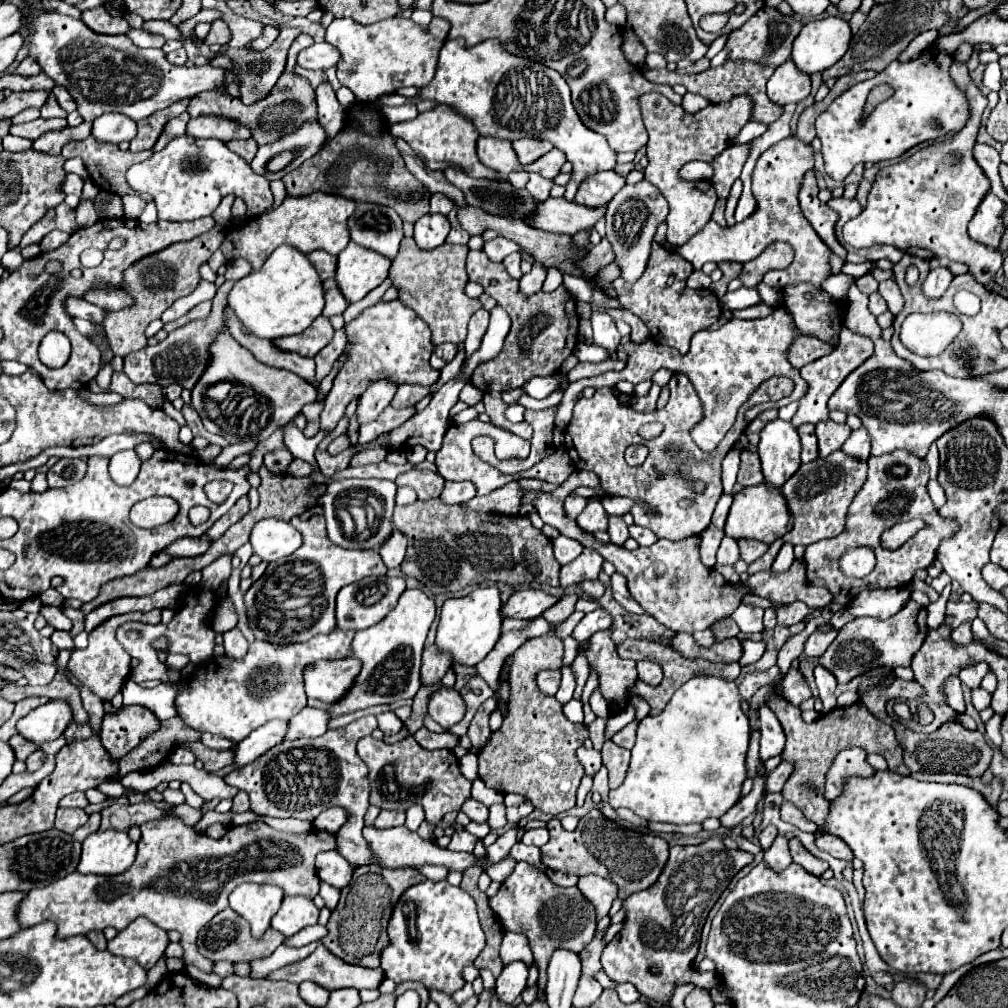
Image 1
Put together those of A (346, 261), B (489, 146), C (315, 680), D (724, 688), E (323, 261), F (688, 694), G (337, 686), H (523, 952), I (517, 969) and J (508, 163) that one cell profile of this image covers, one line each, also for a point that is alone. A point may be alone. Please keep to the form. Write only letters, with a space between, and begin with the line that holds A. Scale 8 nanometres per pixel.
A
B J
C G
D F
E
H
I

